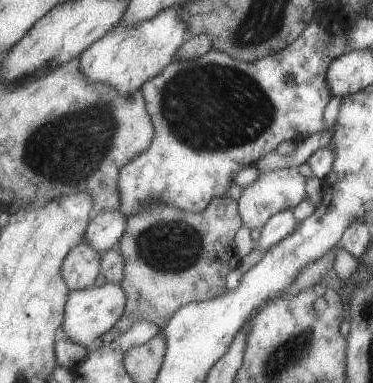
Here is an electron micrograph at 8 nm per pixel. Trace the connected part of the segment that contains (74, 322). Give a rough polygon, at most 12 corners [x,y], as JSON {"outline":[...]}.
{"outline":[[122,284],[69,296],[63,335],[91,347],[123,317]]}

